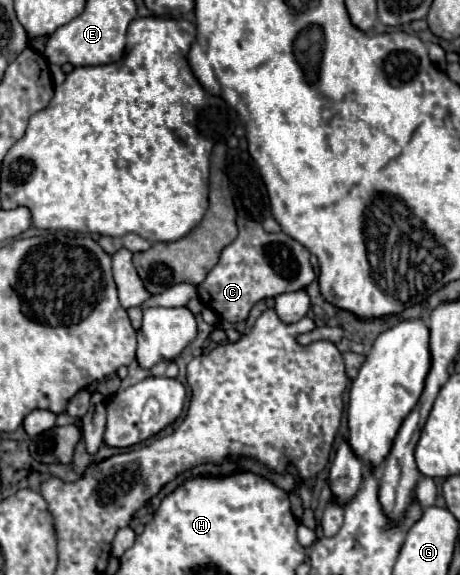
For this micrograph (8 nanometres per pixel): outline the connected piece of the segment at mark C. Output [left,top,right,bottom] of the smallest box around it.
[197,218,315,324]

